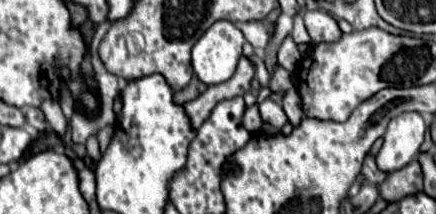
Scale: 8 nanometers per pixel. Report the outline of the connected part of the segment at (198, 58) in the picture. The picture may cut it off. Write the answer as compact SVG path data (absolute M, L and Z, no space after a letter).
M228 20L214 22L192 48L194 74L206 86L226 82L242 56L244 36Z

